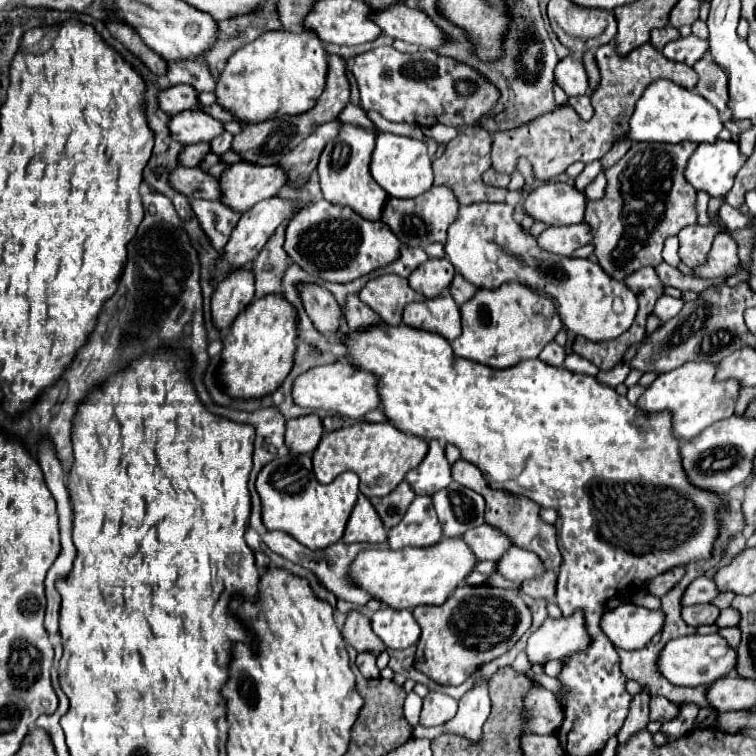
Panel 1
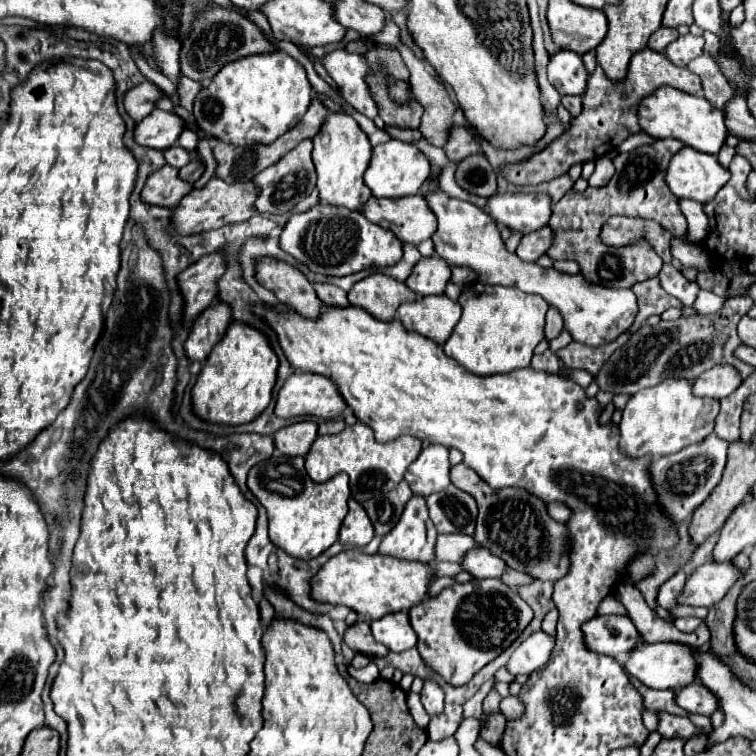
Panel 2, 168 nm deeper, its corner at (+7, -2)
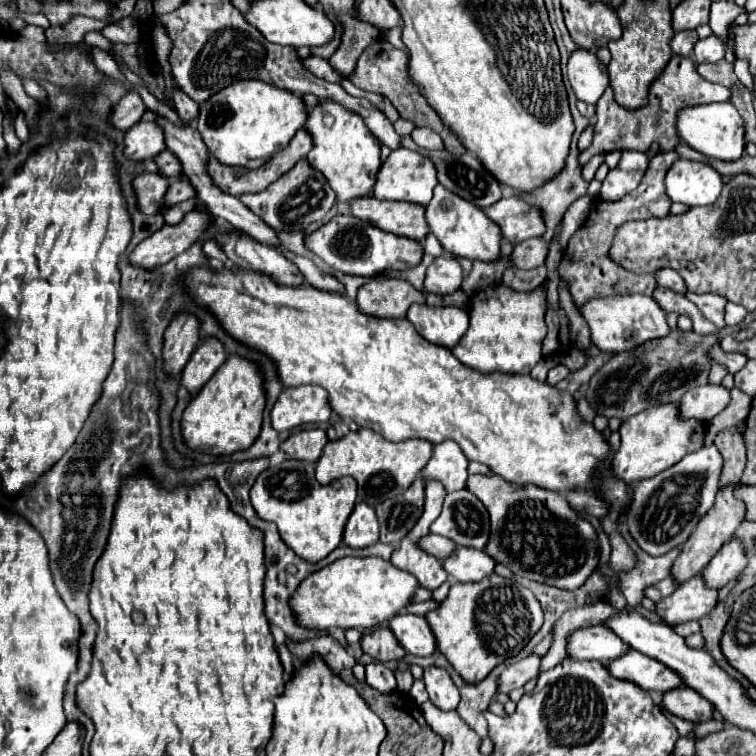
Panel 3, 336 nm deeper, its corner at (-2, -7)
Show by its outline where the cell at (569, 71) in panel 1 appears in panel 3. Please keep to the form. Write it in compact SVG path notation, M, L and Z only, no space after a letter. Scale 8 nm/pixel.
M578 48L568 60L568 80L578 100L596 104L608 84L608 72L594 52Z

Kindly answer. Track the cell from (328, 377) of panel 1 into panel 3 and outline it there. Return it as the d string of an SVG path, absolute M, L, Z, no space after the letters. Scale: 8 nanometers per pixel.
M308 384L298 388L284 388L270 416L274 430L284 432L300 424L328 422L332 416L332 408L328 404L326 390Z

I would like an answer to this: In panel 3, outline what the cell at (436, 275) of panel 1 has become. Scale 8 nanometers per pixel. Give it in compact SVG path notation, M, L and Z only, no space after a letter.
M438 256L426 270L424 290L430 294L452 294L462 284L462 266L452 256Z

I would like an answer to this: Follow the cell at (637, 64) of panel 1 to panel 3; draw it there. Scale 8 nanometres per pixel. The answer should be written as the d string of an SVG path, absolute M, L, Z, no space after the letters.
M672 56L666 68L660 72L660 76L650 84L650 94L648 94L648 104L636 110L622 108L616 104L612 88L608 86L600 100L596 102L596 126L594 126L594 140L592 144L578 154L580 166L584 166L592 156L596 154L608 154L612 150L638 150L646 152L652 142L660 142L662 152L674 150L678 142L676 134L676 112L684 106L696 106L696 104L710 104L710 102L724 102L730 98L730 90L712 84L704 80L698 72L696 66L690 58L682 56Z

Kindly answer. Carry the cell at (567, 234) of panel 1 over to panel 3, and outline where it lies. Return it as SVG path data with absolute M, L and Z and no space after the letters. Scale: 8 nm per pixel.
M530 238L530 240L524 240L520 242L516 248L514 248L514 262L518 268L522 270L532 270L532 268L538 268L546 262L546 256L548 256L548 242L544 238Z

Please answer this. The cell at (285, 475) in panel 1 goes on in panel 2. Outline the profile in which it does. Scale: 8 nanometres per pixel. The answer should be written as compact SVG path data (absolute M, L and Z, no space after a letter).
M271 457L251 467L247 487L267 509L269 537L273 545L283 549L287 555L307 561L321 555L337 541L349 499L349 477L345 473L335 475L325 483L315 483L303 467L303 457Z

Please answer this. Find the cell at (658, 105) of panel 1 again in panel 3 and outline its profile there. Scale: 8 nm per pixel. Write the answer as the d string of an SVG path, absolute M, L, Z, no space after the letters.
M730 102L682 108L682 112L678 112L676 128L680 140L712 160L738 160L744 152L744 122Z

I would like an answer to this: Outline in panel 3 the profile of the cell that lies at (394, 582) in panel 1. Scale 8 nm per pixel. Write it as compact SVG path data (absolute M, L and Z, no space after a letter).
M340 558L310 574L296 590L290 606L306 628L376 628L412 604L418 580L382 558Z

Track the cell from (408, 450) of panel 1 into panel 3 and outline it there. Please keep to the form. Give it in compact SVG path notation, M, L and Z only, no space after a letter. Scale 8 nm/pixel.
M362 428L360 432L350 432L344 438L324 446L324 452L316 464L316 480L320 484L330 484L336 478L352 476L358 482L358 498L370 506L376 506L386 498L402 494L430 458L432 444L428 440L404 440L394 444L384 440L380 434Z

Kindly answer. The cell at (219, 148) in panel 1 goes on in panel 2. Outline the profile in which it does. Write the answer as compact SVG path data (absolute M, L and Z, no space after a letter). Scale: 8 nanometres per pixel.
M185 129L183 133L181 133L181 137L179 137L179 145L183 147L183 149L187 149L187 151L195 151L195 147L197 147L197 143L201 141L201 139L205 139L207 135L203 133L203 135L197 135L197 133L193 133L191 129Z

